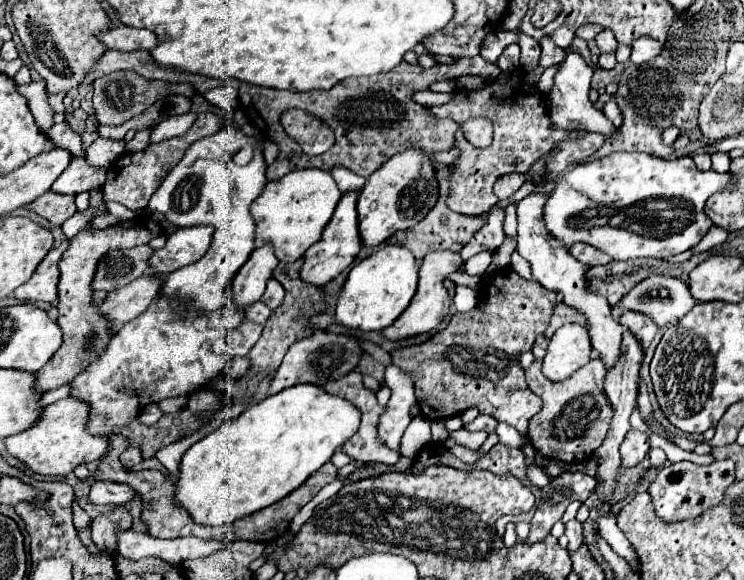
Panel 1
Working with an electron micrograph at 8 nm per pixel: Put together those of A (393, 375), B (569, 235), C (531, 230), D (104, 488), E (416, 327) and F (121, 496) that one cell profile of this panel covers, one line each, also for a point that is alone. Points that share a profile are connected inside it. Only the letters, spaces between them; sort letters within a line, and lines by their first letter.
A
B
C
D F
E

